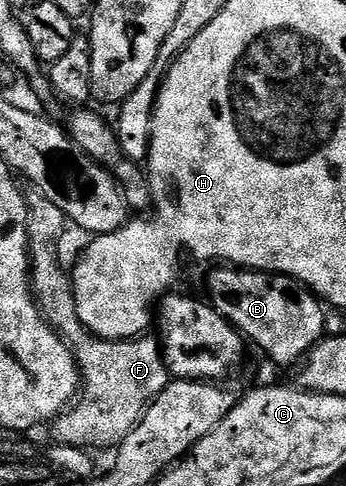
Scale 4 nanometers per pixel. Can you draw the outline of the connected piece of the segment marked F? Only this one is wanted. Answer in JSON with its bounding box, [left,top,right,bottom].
[28,196,170,448]

